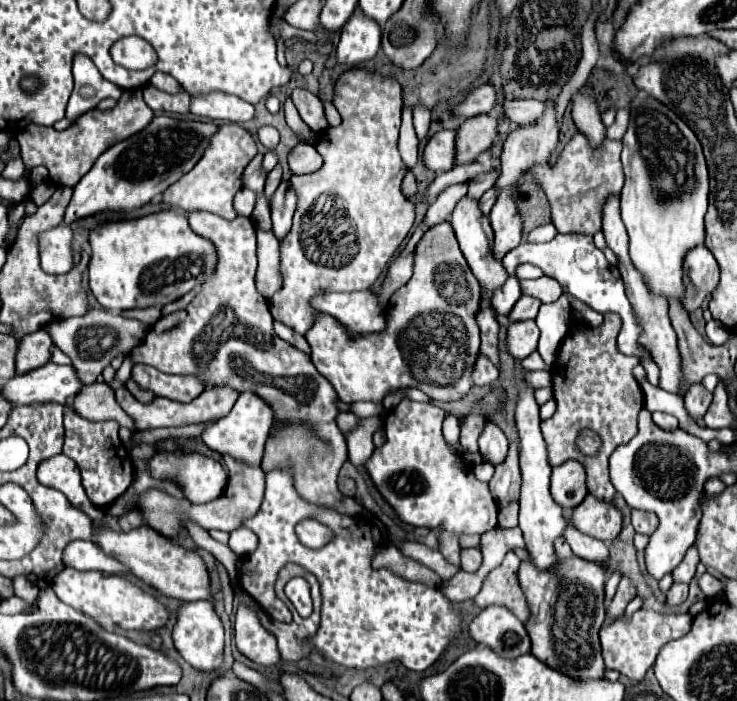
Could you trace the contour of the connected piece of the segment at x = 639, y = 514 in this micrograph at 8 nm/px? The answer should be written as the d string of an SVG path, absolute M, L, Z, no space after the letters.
M632 510L632 526L638 534L650 536L658 528L658 516L648 510Z

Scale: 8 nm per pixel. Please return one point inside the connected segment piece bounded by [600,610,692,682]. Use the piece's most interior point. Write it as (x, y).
(630, 646)

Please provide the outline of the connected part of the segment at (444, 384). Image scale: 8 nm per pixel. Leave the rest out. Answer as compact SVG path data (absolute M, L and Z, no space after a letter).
M440 222L416 244L414 274L390 298L386 330L350 338L346 326L334 324L334 316L320 312L304 338L312 348L316 370L330 380L346 404L356 400L382 404L384 396L396 388L418 388L436 402L450 402L462 398L472 386L470 374L480 350L478 324L474 322L478 298L478 280L458 248L454 230L450 222Z

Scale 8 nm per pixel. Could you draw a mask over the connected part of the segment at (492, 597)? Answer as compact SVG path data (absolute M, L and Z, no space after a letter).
M514 552L506 554L504 562L484 578L482 590L478 592L480 608L496 604L496 606L508 608L522 622L528 620L526 598L518 584L518 566L520 566L518 556Z

